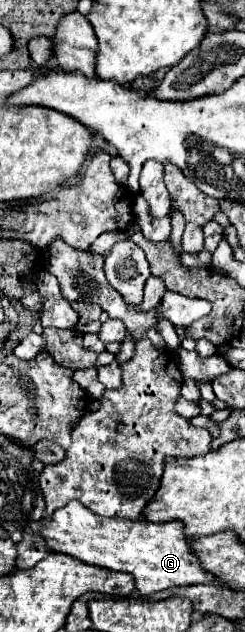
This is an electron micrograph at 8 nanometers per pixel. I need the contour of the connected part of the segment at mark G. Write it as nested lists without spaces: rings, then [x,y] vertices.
[[[69,501],[53,513],[51,521],[41,519],[25,529],[41,533],[51,551],[69,553],[71,557],[91,565],[131,573],[135,577],[137,591],[145,597],[179,585],[217,585],[217,577],[201,565],[199,557],[191,549],[191,541],[185,535],[185,525],[181,521],[151,523],[143,519],[129,521],[119,517],[101,517],[81,505],[81,501]]]

